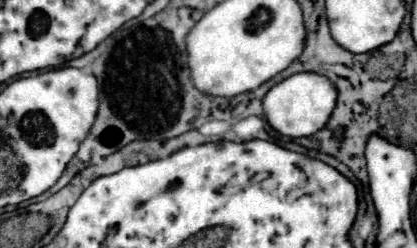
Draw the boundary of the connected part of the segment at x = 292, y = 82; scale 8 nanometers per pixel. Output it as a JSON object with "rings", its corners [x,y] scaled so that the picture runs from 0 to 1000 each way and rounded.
{"rings":[[[722,290],[659,339],[631,395],[631,444],[645,508],[659,516],[669,540],[722,556],[755,540],[784,500],[803,435],[803,403],[808,403],[808,363],[779,306],[760,306],[751,290]]]}

